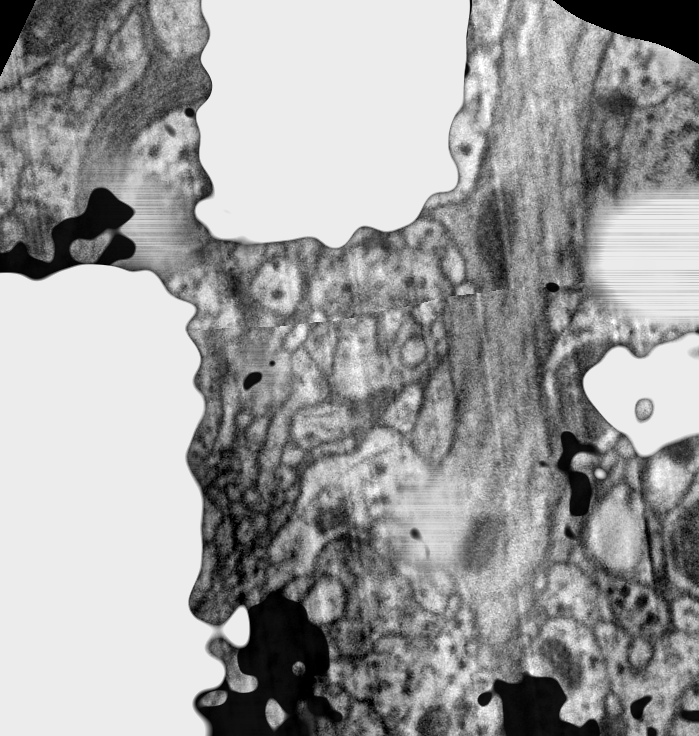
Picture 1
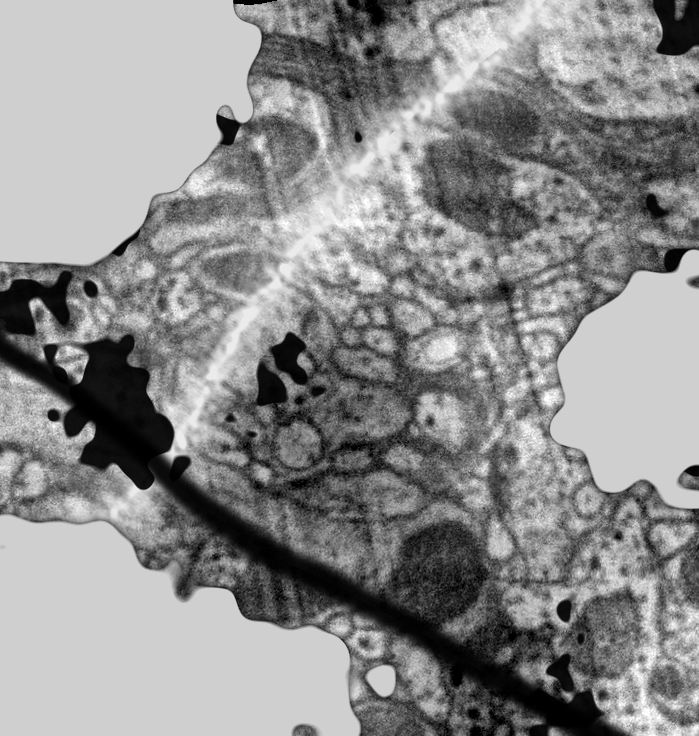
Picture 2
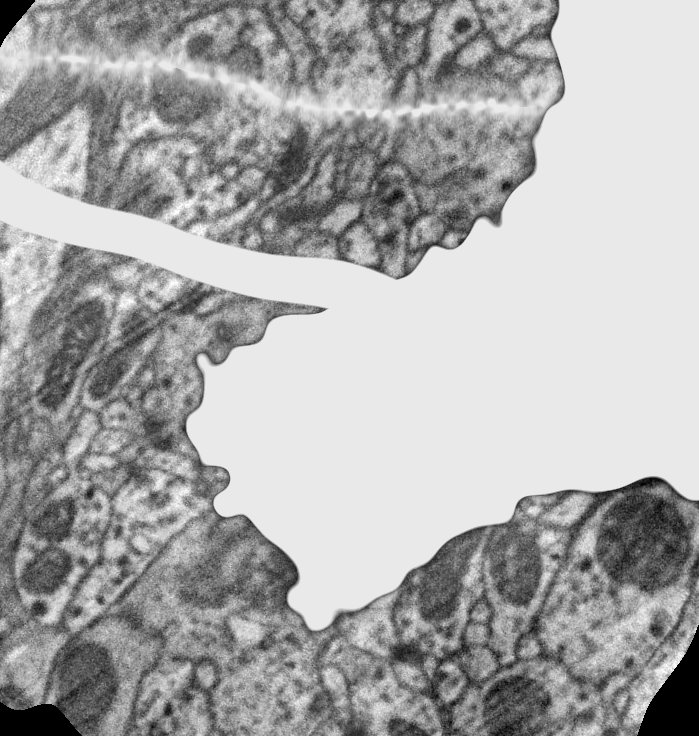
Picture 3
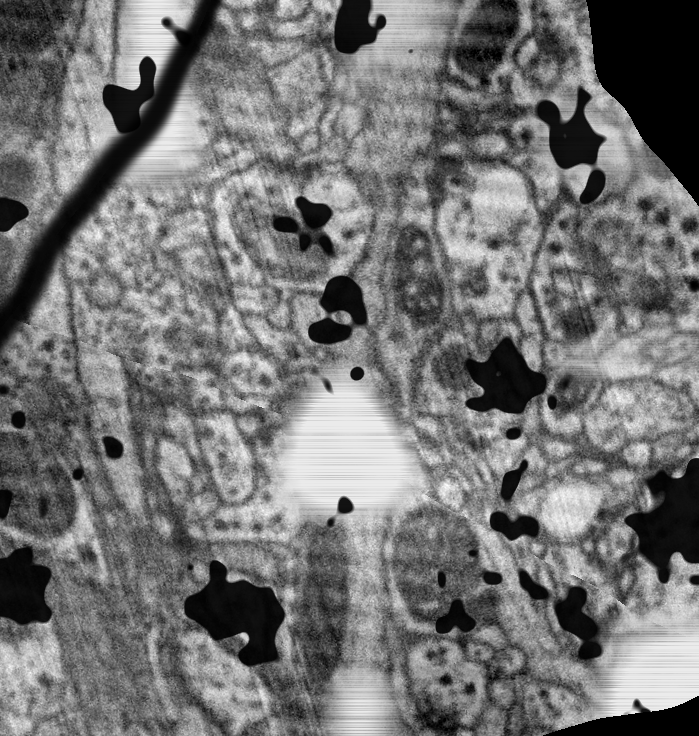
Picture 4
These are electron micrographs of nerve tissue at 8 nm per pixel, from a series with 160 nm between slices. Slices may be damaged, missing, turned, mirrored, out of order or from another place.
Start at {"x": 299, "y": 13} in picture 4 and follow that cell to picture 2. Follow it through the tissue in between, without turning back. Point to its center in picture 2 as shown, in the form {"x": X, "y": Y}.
{"x": 666, "y": 540}

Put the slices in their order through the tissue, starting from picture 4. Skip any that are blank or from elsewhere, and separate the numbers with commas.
4, 1, 2, 3

